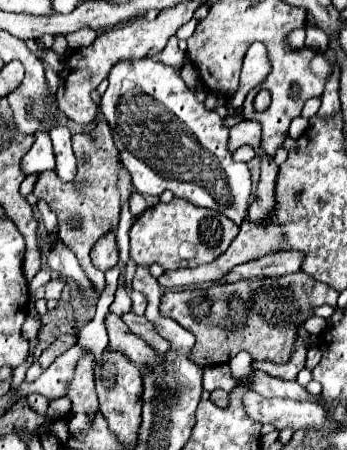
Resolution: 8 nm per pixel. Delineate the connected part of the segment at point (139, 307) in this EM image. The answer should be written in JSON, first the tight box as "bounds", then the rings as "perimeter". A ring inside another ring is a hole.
{"bounds":[130,290,147,316],"perimeter":[[[134,290],[130,292],[130,297],[132,299],[132,312],[139,316],[144,315],[147,307],[146,297]]]}

